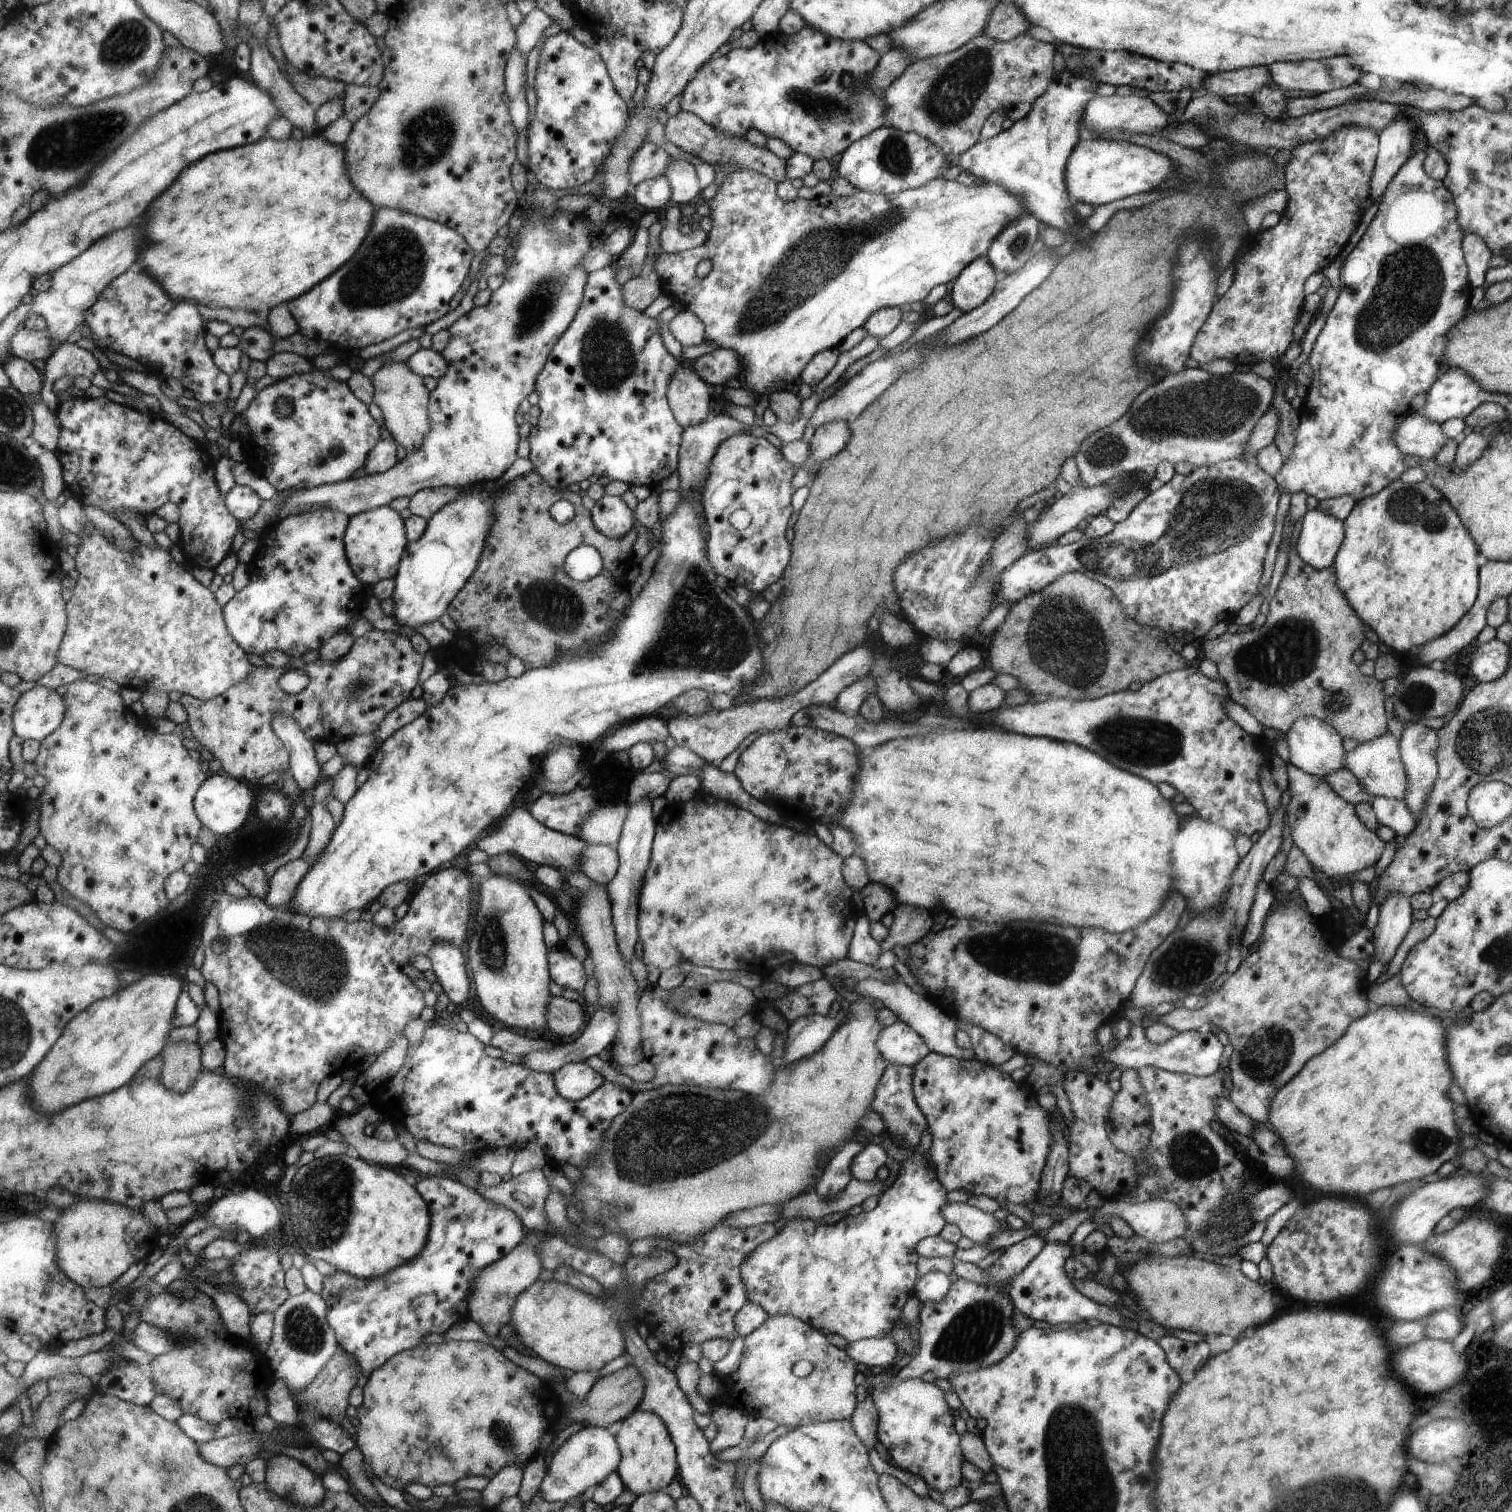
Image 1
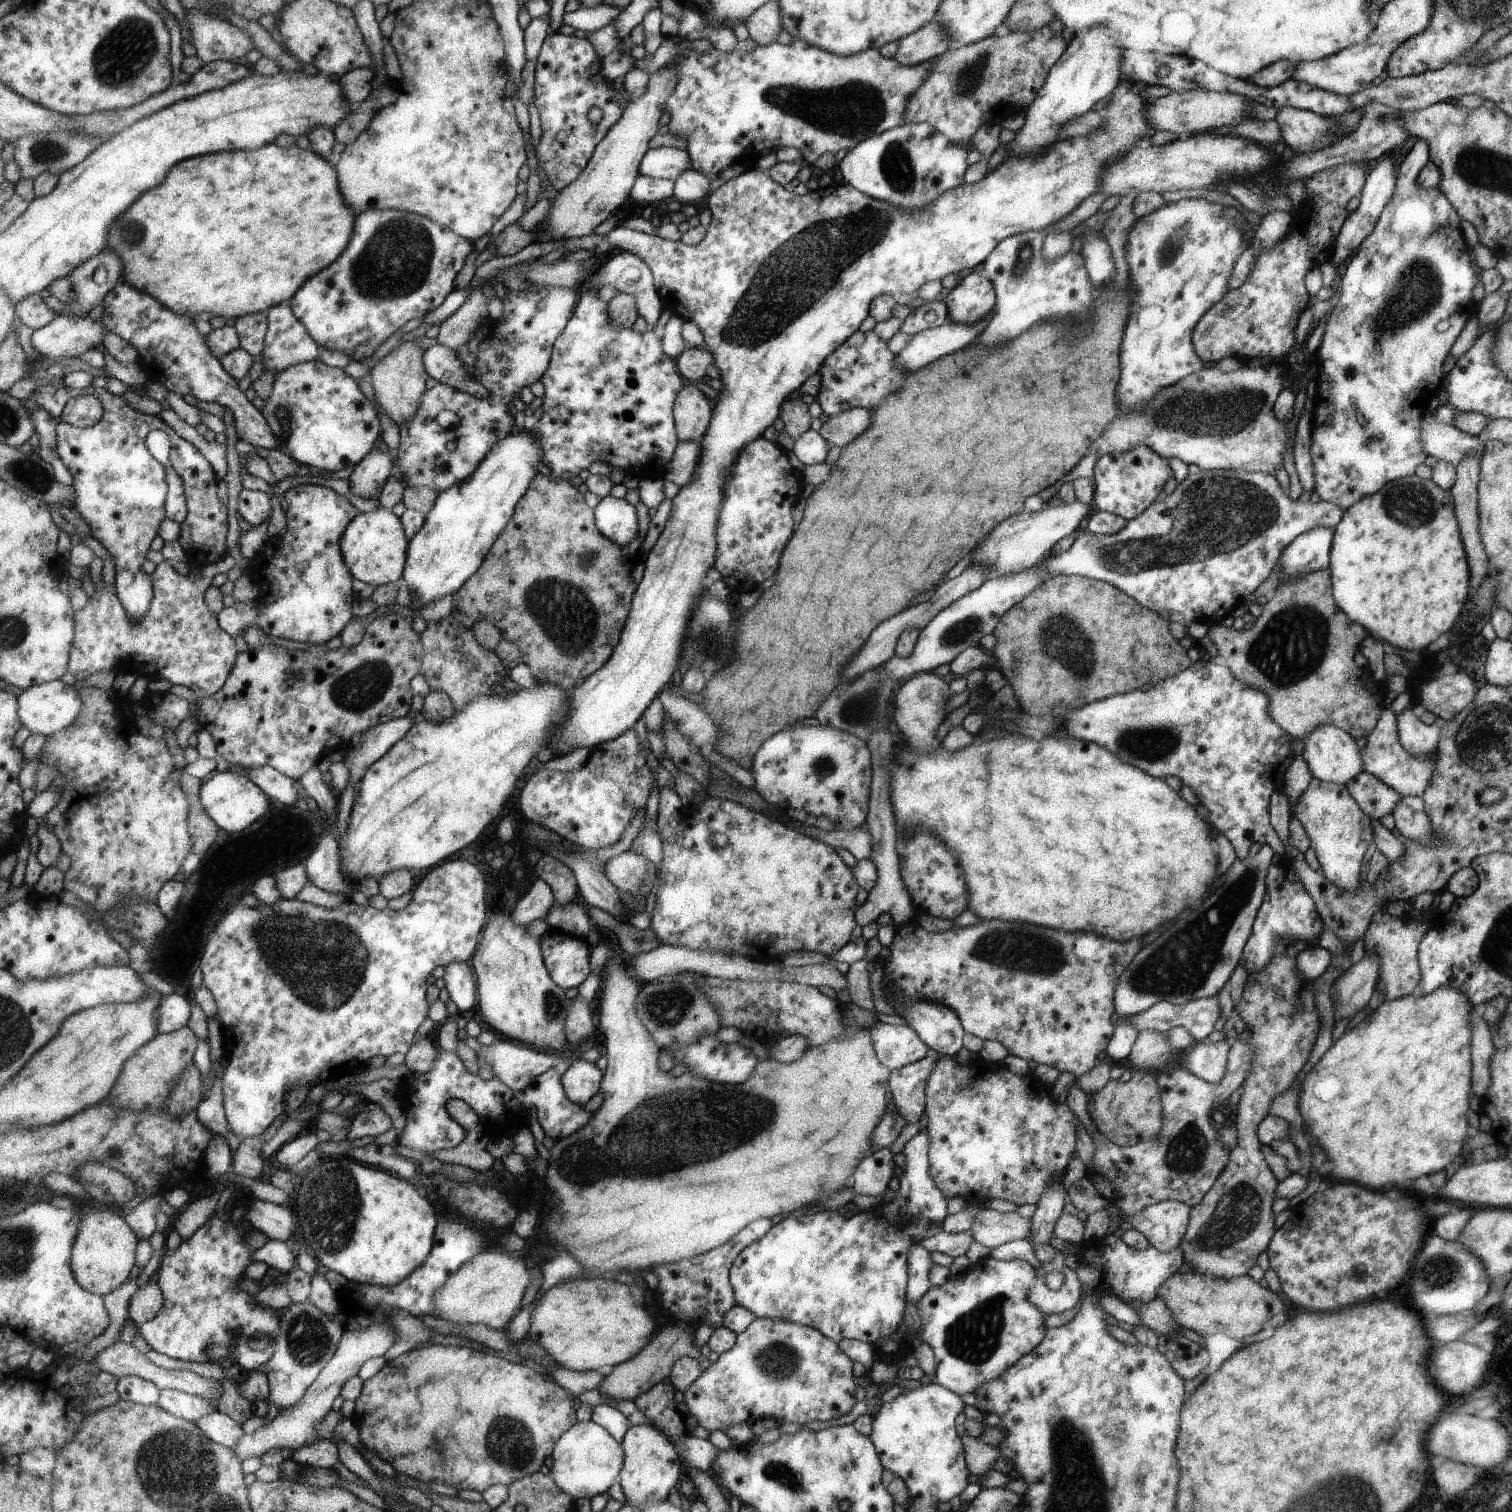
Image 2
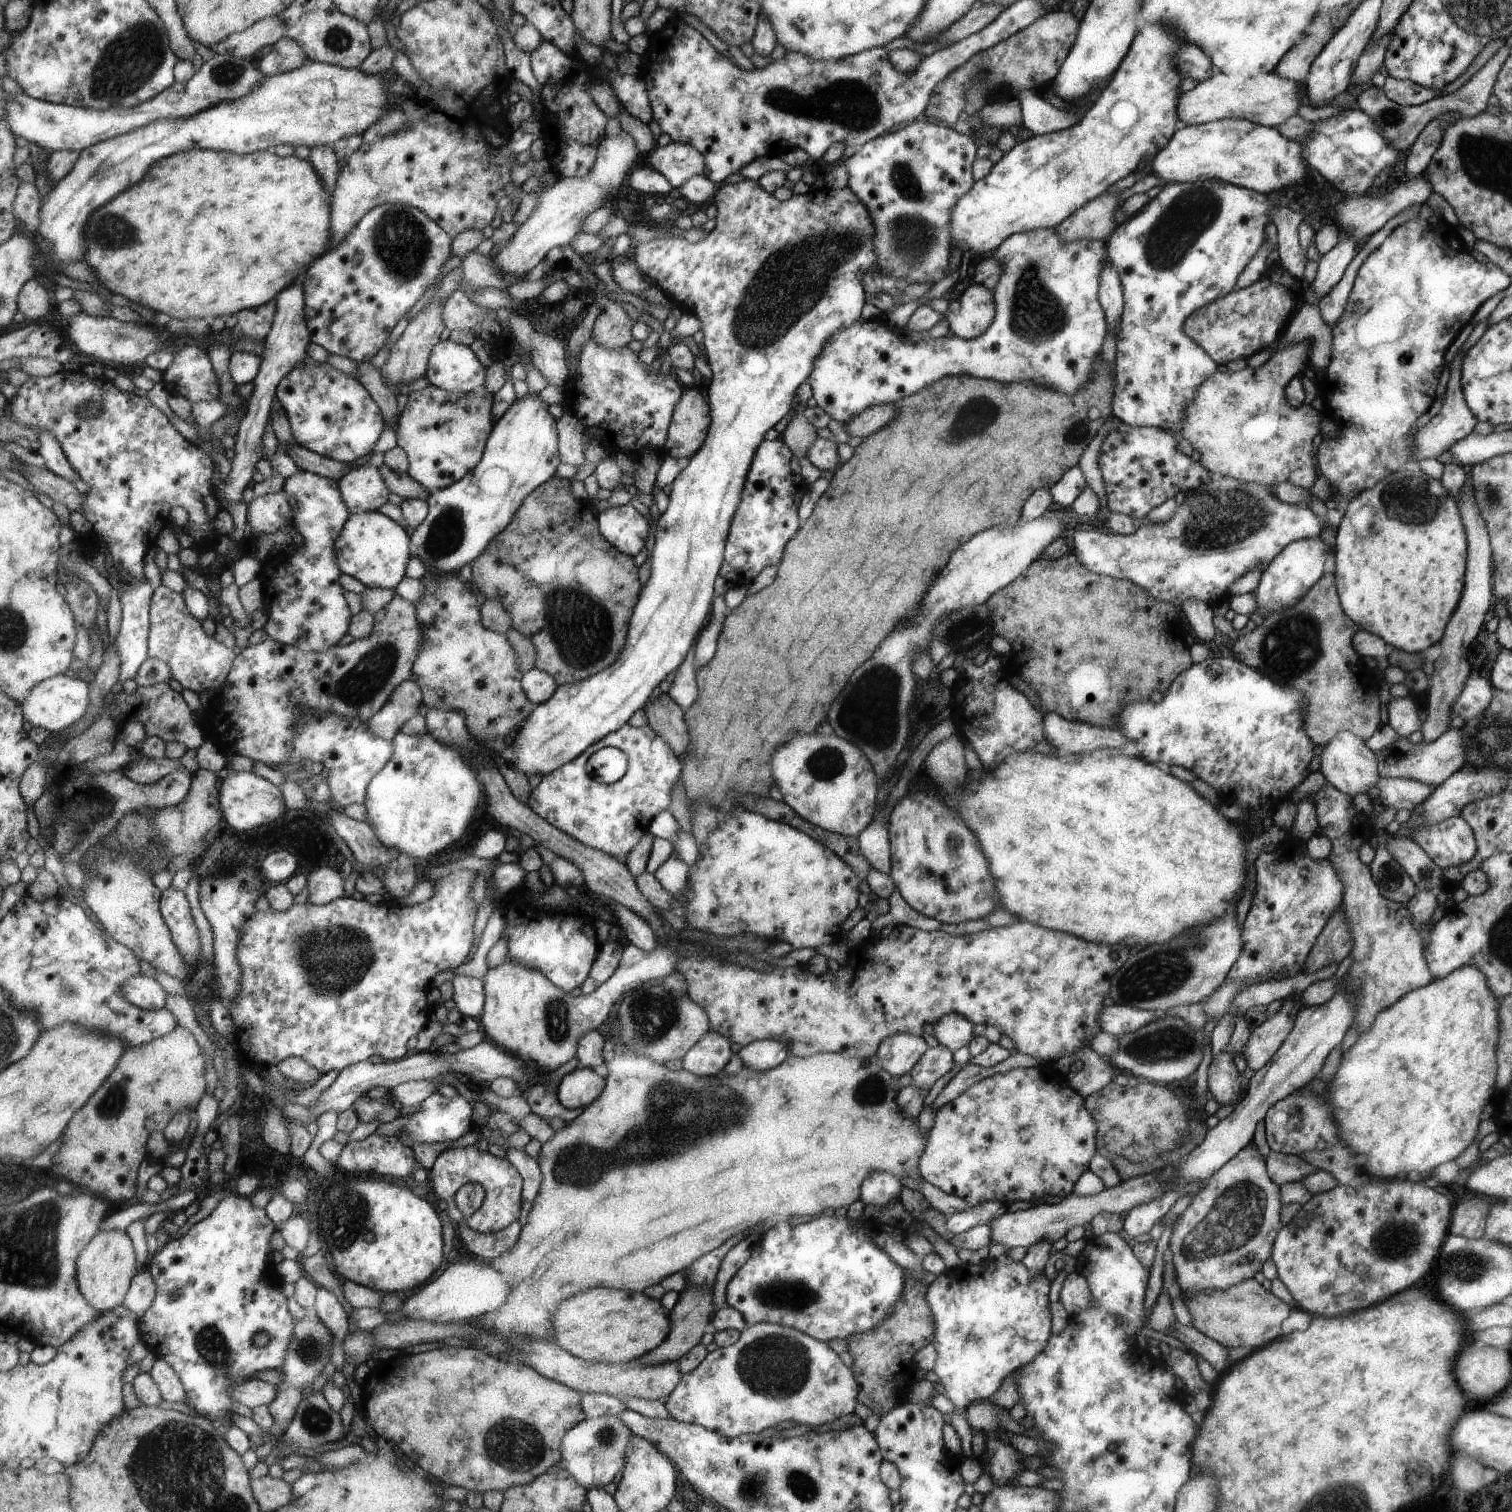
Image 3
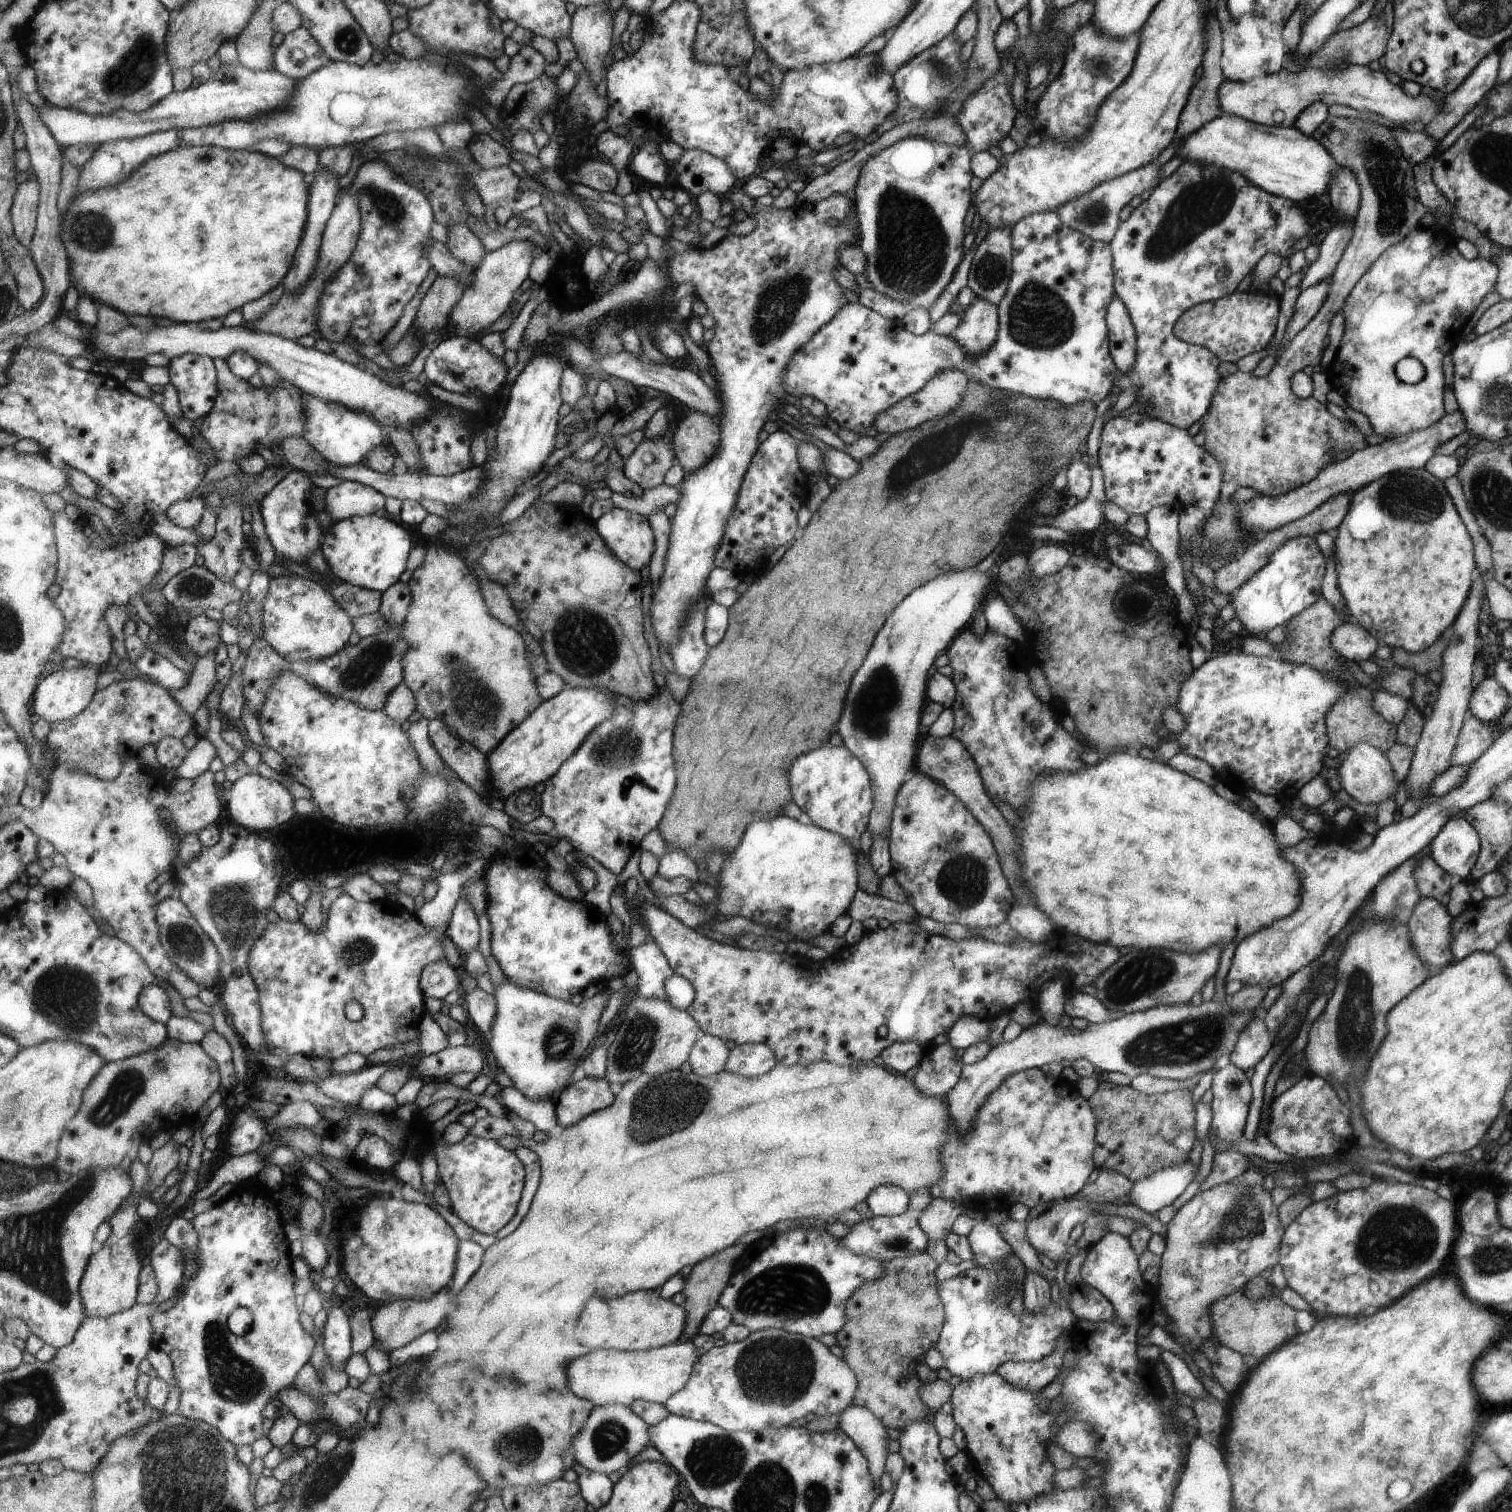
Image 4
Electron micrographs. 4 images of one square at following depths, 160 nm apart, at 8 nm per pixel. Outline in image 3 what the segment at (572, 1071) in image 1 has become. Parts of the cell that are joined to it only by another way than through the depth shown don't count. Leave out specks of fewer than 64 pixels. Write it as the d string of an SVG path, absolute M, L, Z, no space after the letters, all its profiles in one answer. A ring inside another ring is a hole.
M583 1067L565 1075L558 1085L557 1099L566 1108L586 1108L600 1098L605 1090L606 1078L602 1078L594 1069Z

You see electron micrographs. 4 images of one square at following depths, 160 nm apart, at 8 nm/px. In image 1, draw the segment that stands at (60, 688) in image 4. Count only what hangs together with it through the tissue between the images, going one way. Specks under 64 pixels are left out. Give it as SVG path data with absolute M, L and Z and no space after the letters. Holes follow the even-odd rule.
M35 685L21 695L14 712L14 729L24 740L42 741L64 723L68 711L65 694Z

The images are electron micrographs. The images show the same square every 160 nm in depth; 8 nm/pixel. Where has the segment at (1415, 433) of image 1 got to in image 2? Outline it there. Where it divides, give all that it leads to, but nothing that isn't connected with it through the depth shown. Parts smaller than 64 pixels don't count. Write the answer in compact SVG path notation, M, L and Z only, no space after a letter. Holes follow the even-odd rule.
M1433 412L1425 413L1421 420L1421 446L1433 458L1455 466L1464 456L1482 457L1484 444L1476 435L1470 435L1451 425L1438 422Z

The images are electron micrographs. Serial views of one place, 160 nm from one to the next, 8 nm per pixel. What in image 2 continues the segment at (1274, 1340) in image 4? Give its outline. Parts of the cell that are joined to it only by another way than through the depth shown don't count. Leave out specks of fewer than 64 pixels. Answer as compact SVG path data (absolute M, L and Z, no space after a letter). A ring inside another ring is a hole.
M1191 1270L1184 1274L1175 1272L1164 1280L1164 1283L1158 1288L1157 1294L1166 1308L1171 1311L1179 1326L1193 1330L1201 1337L1211 1336L1215 1333L1225 1333L1229 1338L1240 1341L1241 1338L1245 1338L1249 1334L1259 1332L1262 1329L1261 1324L1265 1320L1269 1320L1271 1316L1275 1316L1283 1310L1283 1302L1271 1290L1267 1290L1267 1286L1261 1288L1259 1282L1253 1282L1248 1275L1225 1280L1211 1275L1201 1275Z

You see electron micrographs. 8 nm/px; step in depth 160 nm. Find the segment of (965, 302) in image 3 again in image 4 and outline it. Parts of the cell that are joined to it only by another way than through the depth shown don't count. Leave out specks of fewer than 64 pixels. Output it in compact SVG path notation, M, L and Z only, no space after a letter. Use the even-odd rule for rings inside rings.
M975 301L951 334L969 357L985 354L992 347L999 330L999 309L987 301Z

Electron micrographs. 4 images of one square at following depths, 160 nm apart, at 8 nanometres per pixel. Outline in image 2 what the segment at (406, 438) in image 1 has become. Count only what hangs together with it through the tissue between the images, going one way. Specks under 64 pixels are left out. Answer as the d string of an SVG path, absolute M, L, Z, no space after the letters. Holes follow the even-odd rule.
M417 339L405 341L393 349L387 356L376 362L371 370L371 379L378 401L398 425L414 419L420 407L422 396L427 392L427 380L430 374L424 363L425 349L417 344Z

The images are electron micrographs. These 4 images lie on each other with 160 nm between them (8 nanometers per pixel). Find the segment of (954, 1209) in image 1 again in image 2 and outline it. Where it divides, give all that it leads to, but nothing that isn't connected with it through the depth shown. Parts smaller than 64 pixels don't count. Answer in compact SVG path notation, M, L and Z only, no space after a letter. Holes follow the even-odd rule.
M983 1209L973 1214L968 1228L972 1240L990 1250L1015 1239L1025 1239L1030 1234L1031 1219L1017 1213L1001 1213L994 1209Z

